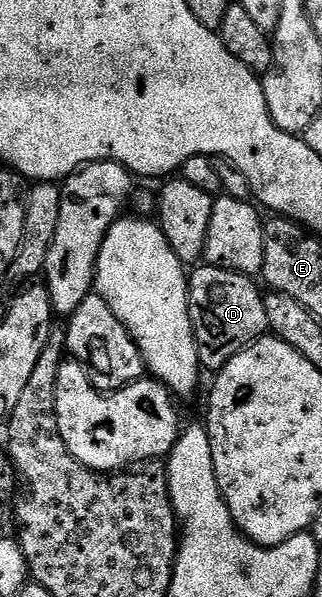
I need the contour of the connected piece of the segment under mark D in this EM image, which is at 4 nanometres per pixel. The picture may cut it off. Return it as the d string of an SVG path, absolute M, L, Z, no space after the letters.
M202 263L189 274L188 284L198 364L203 370L222 369L240 350L254 344L259 337L267 336L266 299L263 290L258 290L251 278Z

